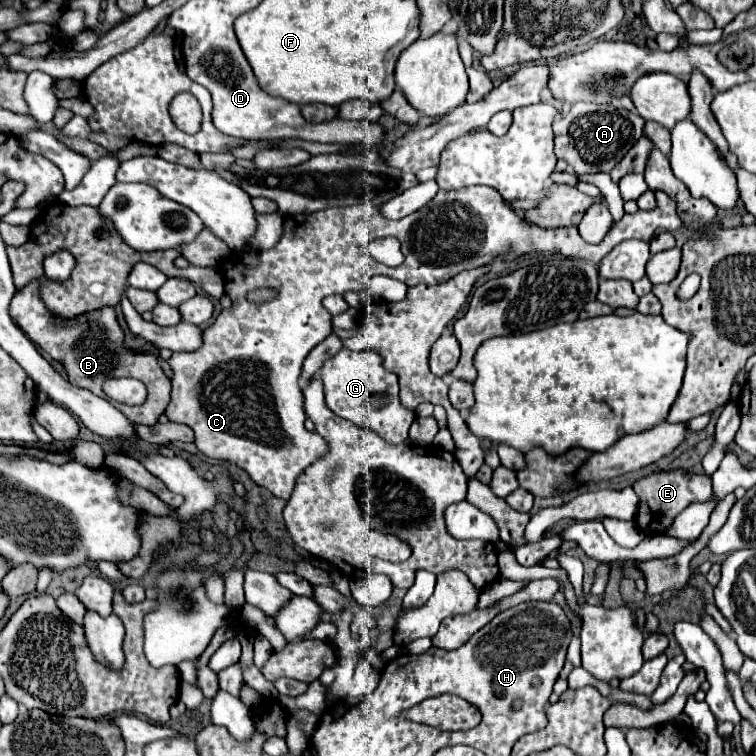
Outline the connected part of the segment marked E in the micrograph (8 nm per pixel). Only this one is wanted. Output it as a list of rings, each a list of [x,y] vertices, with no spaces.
[[[682,468],[670,470],[670,472],[656,472],[646,478],[640,478],[634,482],[634,492],[640,498],[638,512],[636,512],[636,524],[644,534],[660,534],[666,532],[668,526],[674,522],[674,518],[692,502],[710,502],[712,500],[712,480],[706,474],[690,474]]]

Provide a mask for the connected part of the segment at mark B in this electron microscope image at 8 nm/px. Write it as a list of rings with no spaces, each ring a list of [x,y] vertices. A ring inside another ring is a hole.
[[[32,280],[26,288],[20,288],[12,302],[10,302],[10,316],[12,320],[22,328],[22,332],[38,346],[42,348],[48,356],[54,360],[62,362],[66,368],[68,380],[78,386],[94,392],[100,398],[108,398],[106,392],[102,390],[102,382],[108,378],[136,378],[144,382],[148,390],[148,398],[140,406],[120,406],[120,402],[114,402],[114,406],[130,420],[136,424],[148,424],[154,426],[158,422],[158,416],[164,412],[164,408],[170,402],[170,378],[162,370],[158,358],[154,354],[146,352],[134,352],[126,346],[124,330],[120,328],[116,320],[114,308],[100,308],[92,310],[88,314],[80,314],[76,318],[56,318],[48,312],[44,306],[44,300],[40,298],[40,280]]]

